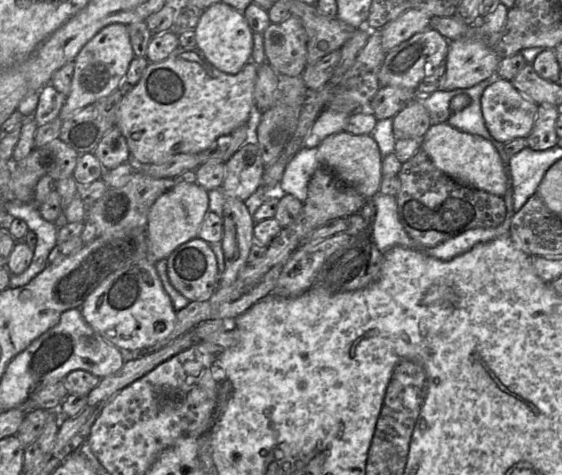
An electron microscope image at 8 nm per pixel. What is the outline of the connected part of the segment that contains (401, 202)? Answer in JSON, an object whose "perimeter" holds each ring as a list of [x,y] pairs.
{"perimeter":[[[421,148],[402,164],[397,175],[401,183],[396,195],[399,220],[417,244],[416,250],[432,248],[470,229],[497,227],[505,220],[502,197],[460,185],[440,171]]]}

